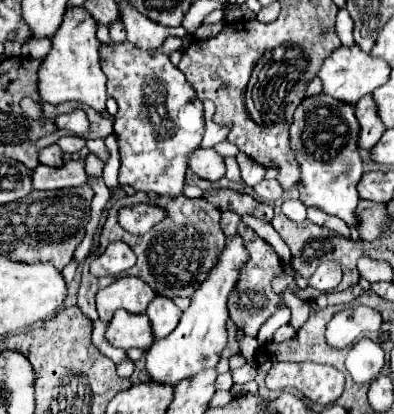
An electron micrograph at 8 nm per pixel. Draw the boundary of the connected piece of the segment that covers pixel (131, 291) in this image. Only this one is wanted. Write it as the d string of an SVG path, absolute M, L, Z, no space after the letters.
M122 276L114 284L102 288L96 296L96 308L100 314L100 320L108 322L114 314L114 310L124 308L128 312L146 312L152 298L158 294L144 284L144 280L136 280L132 276Z

